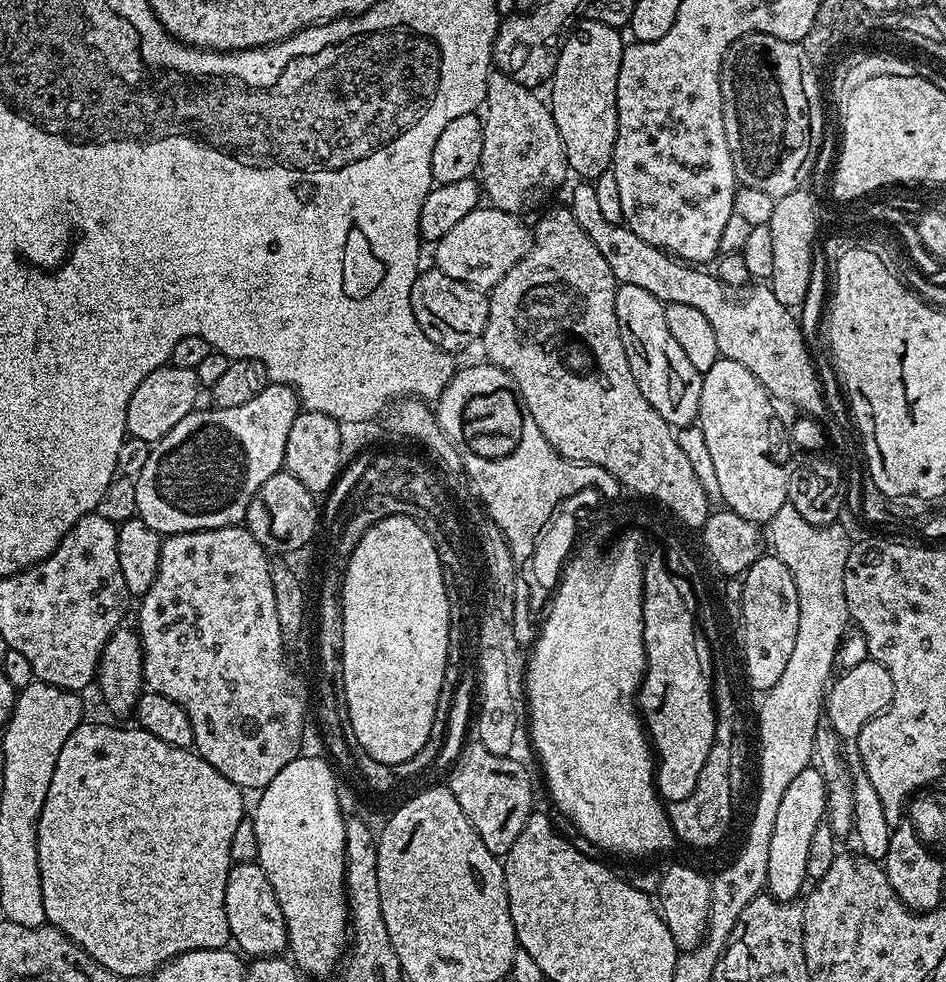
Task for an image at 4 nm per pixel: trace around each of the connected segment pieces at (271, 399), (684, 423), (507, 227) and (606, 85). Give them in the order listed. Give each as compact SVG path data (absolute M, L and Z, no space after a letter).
M269 382L260 393L250 398L250 402L242 402L242 406L207 407L200 406L186 414L186 418L182 418L178 426L174 426L162 439L155 441L145 465L135 477L135 515L146 522L150 530L165 537L175 536L177 532L197 532L203 528L230 528L239 525L247 517L250 502L262 482L281 471L286 438L302 405L294 389Z
M620 284L616 290L616 317L618 330L622 334L622 346L626 350L626 358L630 362L630 370L634 374L634 382L638 382L638 390L666 418L673 429L687 428L700 415L700 395L704 377L694 370L690 358L674 334L670 334L670 326L666 326L665 305L660 303L650 290L642 290L642 286Z
M478 206L458 226L446 230L441 240L435 241L435 267L458 282L468 283L478 289L490 290L528 252L530 228L519 215L503 212L491 206Z
M595 18L584 19L588 20L582 21L580 25L577 23L563 37L556 72L550 81L550 107L558 126L558 134L562 138L569 169L575 175L576 172L580 175L577 177L594 182L612 166L618 130L618 70L626 44L625 41L620 41L621 33L609 24L603 24Z

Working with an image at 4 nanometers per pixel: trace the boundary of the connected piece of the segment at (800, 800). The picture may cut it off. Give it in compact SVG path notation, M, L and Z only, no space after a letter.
M816 767L804 768L802 774L798 774L790 786L786 786L786 794L782 794L782 802L778 802L778 814L774 818L774 830L770 836L770 870L766 888L774 899L792 902L800 891L805 891L804 882L809 879L807 859L811 838L825 819L827 807L828 785Z

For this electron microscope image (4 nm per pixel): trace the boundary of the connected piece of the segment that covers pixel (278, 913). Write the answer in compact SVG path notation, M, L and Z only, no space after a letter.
M236 862L226 878L226 922L232 931L235 947L248 958L267 958L283 953L288 946L288 931L284 925L282 906L270 886L270 878L259 862Z

